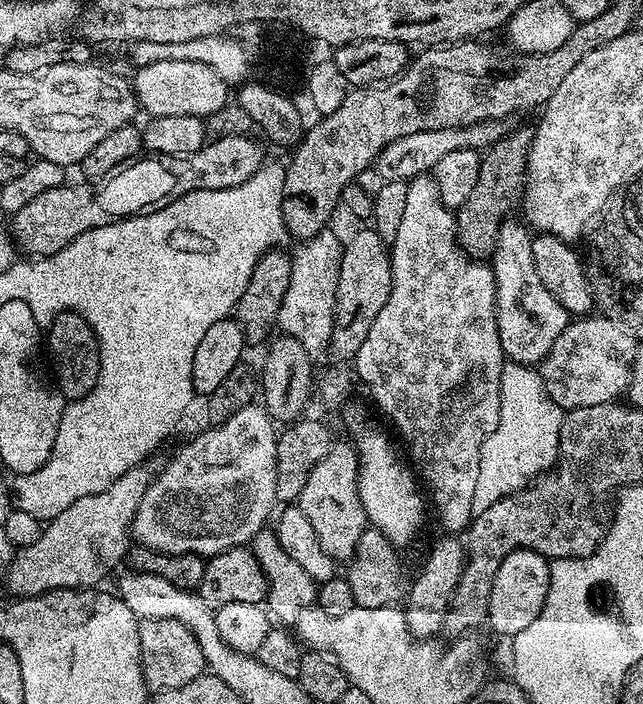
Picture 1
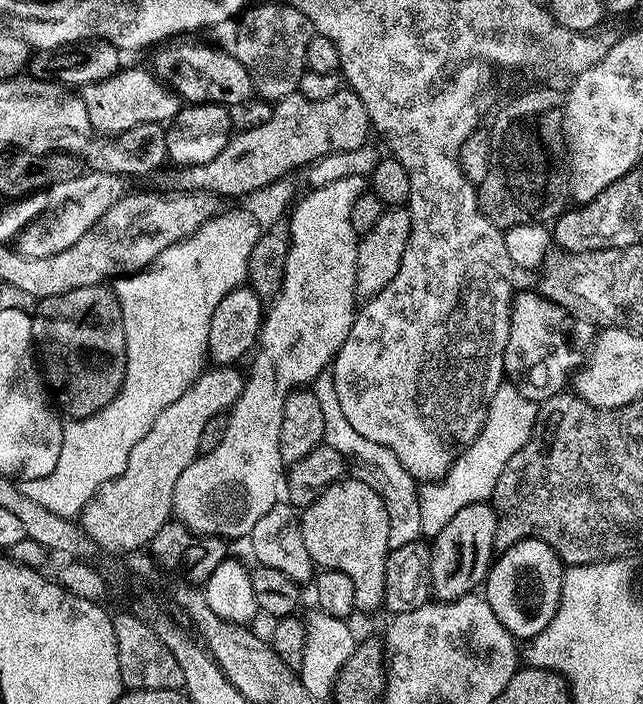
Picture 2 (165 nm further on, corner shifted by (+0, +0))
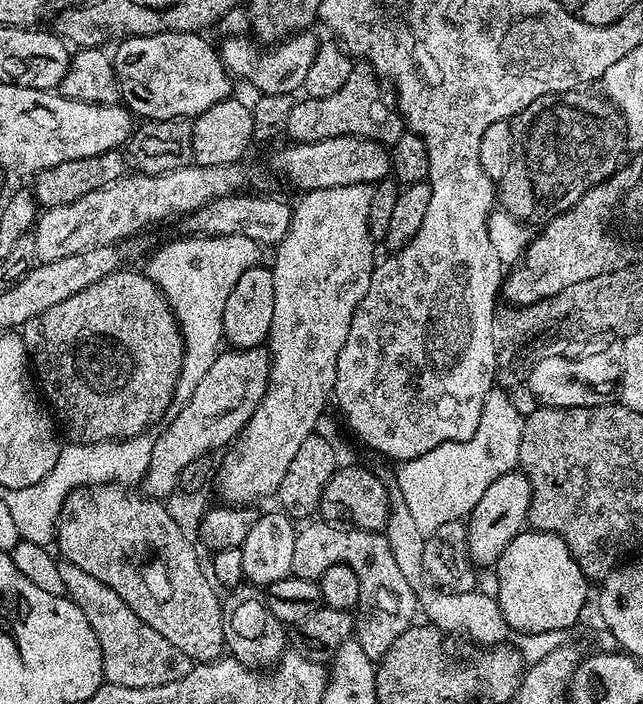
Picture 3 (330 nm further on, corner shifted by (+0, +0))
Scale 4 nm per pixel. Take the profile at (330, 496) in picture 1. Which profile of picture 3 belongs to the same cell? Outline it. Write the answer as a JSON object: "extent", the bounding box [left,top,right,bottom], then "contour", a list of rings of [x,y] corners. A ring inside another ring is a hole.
{"extent":[292,522,418,662],"contour":[[[319,522],[320,524],[308,524],[301,527],[294,538],[294,559],[292,562],[292,575],[307,580],[319,581],[326,570],[335,564],[345,564],[358,574],[358,602],[354,609],[354,639],[360,643],[362,650],[374,662],[379,662],[382,657],[398,642],[398,637],[412,627],[418,616],[418,607],[414,590],[410,588],[404,575],[398,570],[398,565],[394,562],[393,551],[390,550],[390,542],[384,534],[378,532],[365,532],[363,530],[351,530],[347,532],[347,527],[337,526],[332,522]]]}

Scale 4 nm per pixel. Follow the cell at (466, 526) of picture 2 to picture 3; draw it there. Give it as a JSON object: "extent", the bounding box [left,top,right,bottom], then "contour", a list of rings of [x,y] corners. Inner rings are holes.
{"extent":[466,470,532,566],"contour":[[[519,470],[502,474],[498,478],[494,478],[494,482],[490,482],[486,494],[482,494],[482,498],[478,498],[474,510],[466,517],[468,553],[473,564],[494,566],[499,562],[502,550],[506,550],[506,546],[510,546],[510,542],[518,533],[525,531],[531,501],[532,487],[523,472]]]}

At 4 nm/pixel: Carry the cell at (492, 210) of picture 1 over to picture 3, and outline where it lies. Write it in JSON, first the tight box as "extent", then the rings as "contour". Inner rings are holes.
{"extent":[498,90,626,226],"contour":[[[577,90],[575,92],[551,92],[542,98],[534,98],[534,102],[530,102],[530,106],[526,106],[526,110],[522,110],[516,116],[512,117],[510,123],[512,125],[512,133],[514,134],[514,158],[510,158],[510,166],[506,170],[506,174],[502,174],[502,178],[498,182],[498,204],[499,207],[514,218],[518,218],[529,226],[543,226],[550,223],[555,216],[562,214],[566,210],[570,210],[572,206],[591,187],[596,183],[602,182],[612,172],[616,171],[622,164],[620,155],[626,152],[626,129],[624,126],[624,118],[620,111],[617,110],[616,105],[608,99],[607,96],[601,94],[596,90]]]}

